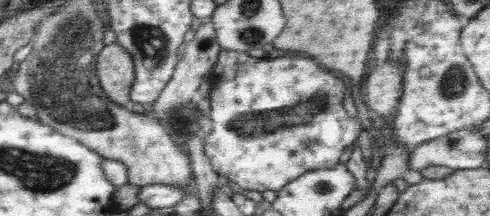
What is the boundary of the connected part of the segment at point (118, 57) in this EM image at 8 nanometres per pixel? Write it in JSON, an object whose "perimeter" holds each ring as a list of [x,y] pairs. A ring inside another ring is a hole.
{"perimeter":[[[115,42],[107,45],[98,58],[97,71],[102,89],[115,98],[115,103],[125,104],[135,78],[133,55]]]}

